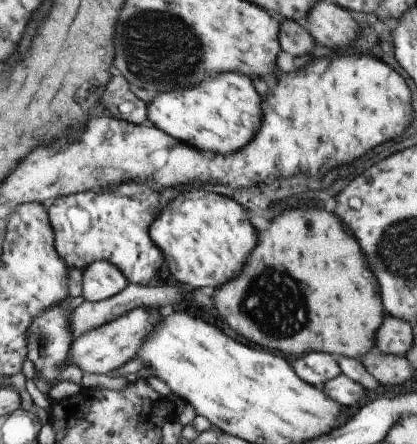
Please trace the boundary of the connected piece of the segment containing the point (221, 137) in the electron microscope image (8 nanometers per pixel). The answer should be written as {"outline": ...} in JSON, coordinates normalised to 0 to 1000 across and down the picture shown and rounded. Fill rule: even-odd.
{"outline":[[[528,164],[436,205],[367,214],[365,227],[350,234],[350,264],[365,284],[432,322],[542,349],[576,340],[609,313],[624,286],[624,232],[628,223],[604,194],[602,176],[573,164]]]}

